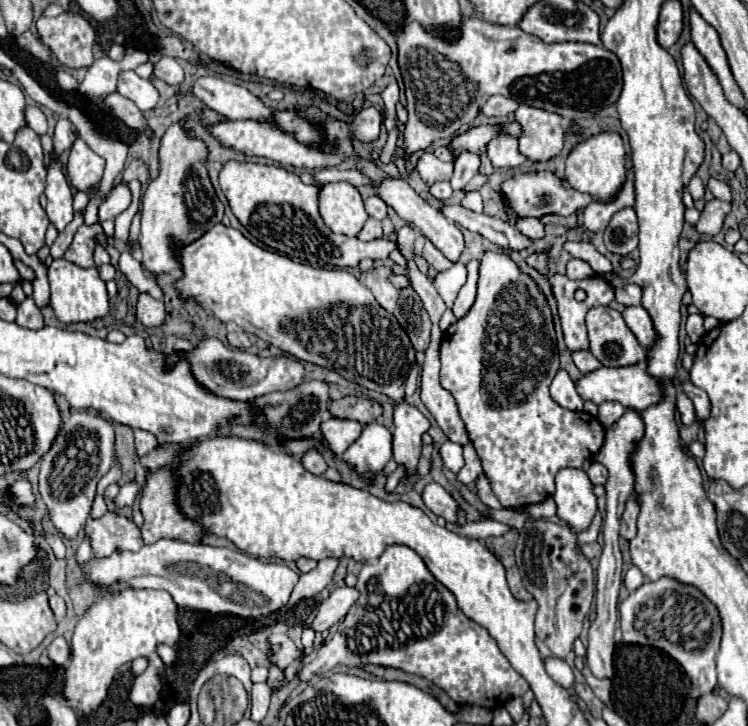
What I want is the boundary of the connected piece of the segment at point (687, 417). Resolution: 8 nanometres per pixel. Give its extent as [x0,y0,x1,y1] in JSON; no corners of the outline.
[677,392,695,426]

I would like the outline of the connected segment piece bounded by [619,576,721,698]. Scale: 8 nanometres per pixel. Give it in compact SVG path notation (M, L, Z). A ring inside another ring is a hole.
M663 576L655 582L649 580L619 604L619 616L621 616L621 630L625 644L649 644L661 648L683 666L683 670L691 678L691 698L699 698L707 692L713 692L713 688L717 686L715 658L721 642L721 618L715 604L701 590L669 576Z

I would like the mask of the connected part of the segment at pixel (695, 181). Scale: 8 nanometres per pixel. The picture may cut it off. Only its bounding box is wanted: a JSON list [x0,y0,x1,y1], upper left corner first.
[687,176,705,202]

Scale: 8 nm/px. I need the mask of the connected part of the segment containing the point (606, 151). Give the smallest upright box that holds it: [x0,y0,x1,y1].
[565,132,625,200]

